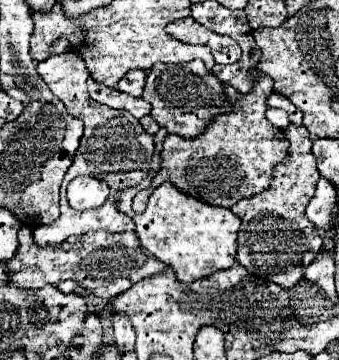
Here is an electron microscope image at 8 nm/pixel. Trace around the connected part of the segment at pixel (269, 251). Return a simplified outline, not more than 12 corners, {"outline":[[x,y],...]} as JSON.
{"outline":[[305,125],[231,211],[237,263],[291,289],[321,251],[305,207],[321,177]]}

